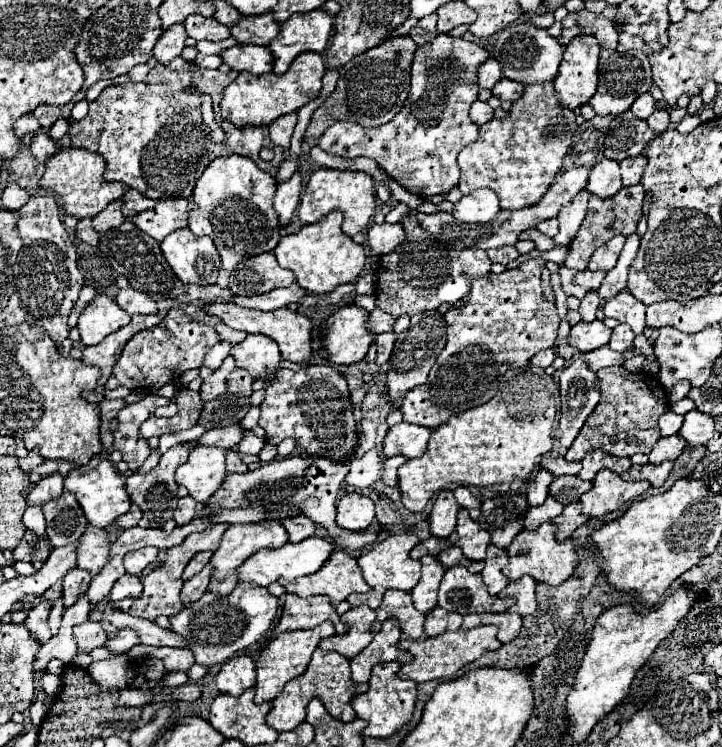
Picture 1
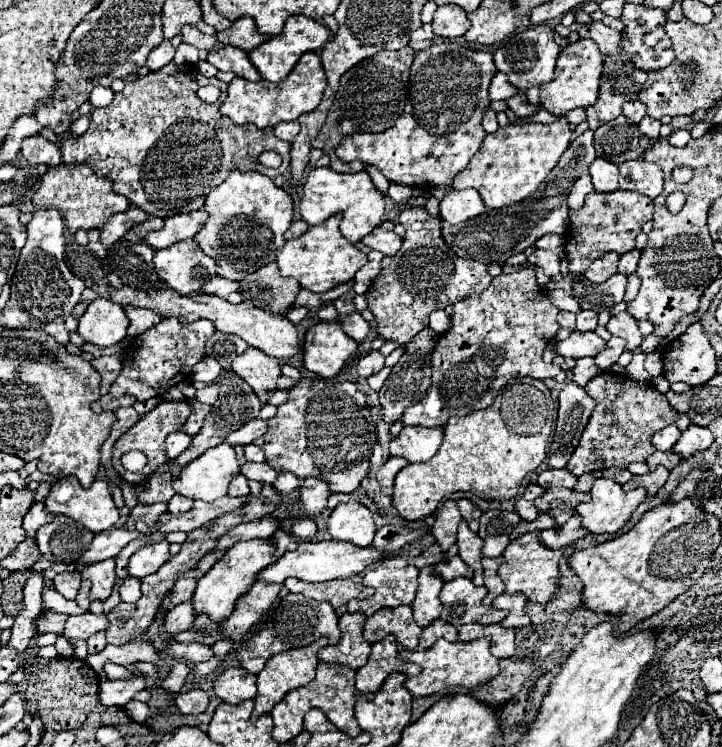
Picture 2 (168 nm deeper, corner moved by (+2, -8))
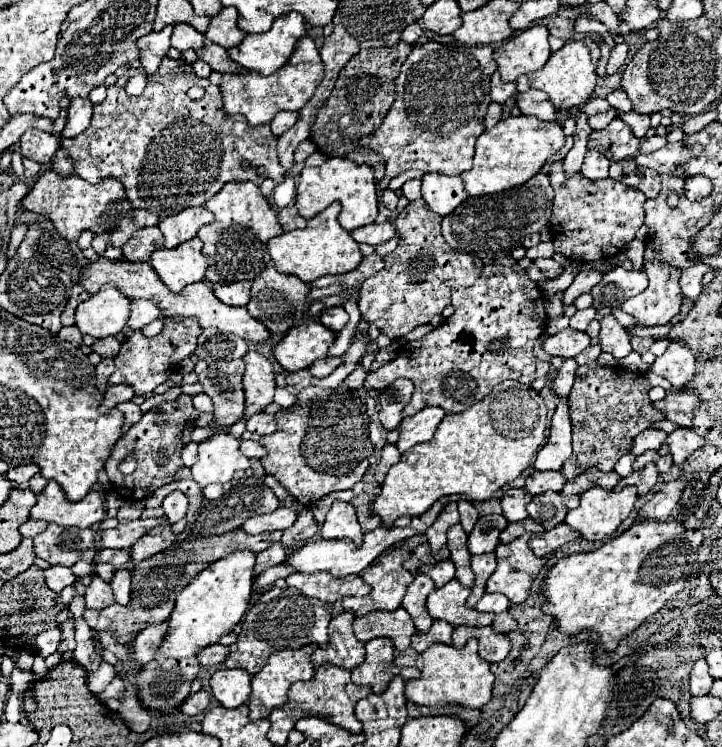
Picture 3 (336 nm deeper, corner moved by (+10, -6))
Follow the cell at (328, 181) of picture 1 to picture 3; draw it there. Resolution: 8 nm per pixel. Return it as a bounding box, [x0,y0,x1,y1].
[296,157,378,231]

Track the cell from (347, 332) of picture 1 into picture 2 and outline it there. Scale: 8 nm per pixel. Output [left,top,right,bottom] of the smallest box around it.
[304,321,358,379]

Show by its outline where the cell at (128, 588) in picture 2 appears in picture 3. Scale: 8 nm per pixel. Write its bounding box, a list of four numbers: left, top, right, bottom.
[110,571,130,605]

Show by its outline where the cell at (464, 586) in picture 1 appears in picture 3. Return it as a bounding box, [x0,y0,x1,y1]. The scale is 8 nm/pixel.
[426,579,494,627]

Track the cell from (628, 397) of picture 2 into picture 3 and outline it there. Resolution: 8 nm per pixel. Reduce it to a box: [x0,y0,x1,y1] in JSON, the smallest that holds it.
[562,363,664,481]

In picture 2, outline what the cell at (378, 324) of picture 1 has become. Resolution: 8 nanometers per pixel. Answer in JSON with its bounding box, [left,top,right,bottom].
[342,313,370,343]

